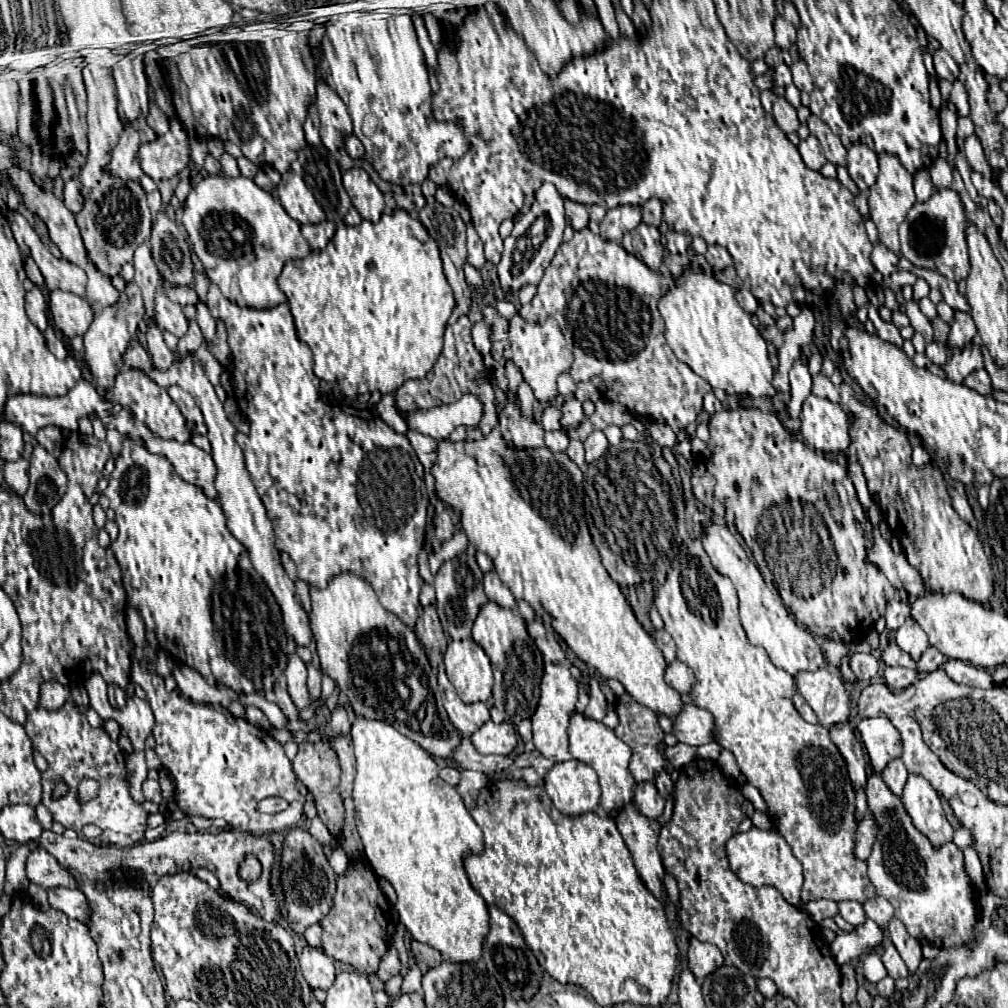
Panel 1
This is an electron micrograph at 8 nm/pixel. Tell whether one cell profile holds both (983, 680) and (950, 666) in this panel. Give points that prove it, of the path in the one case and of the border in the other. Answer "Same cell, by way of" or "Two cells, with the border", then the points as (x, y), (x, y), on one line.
Same cell, by way of (967, 669)

